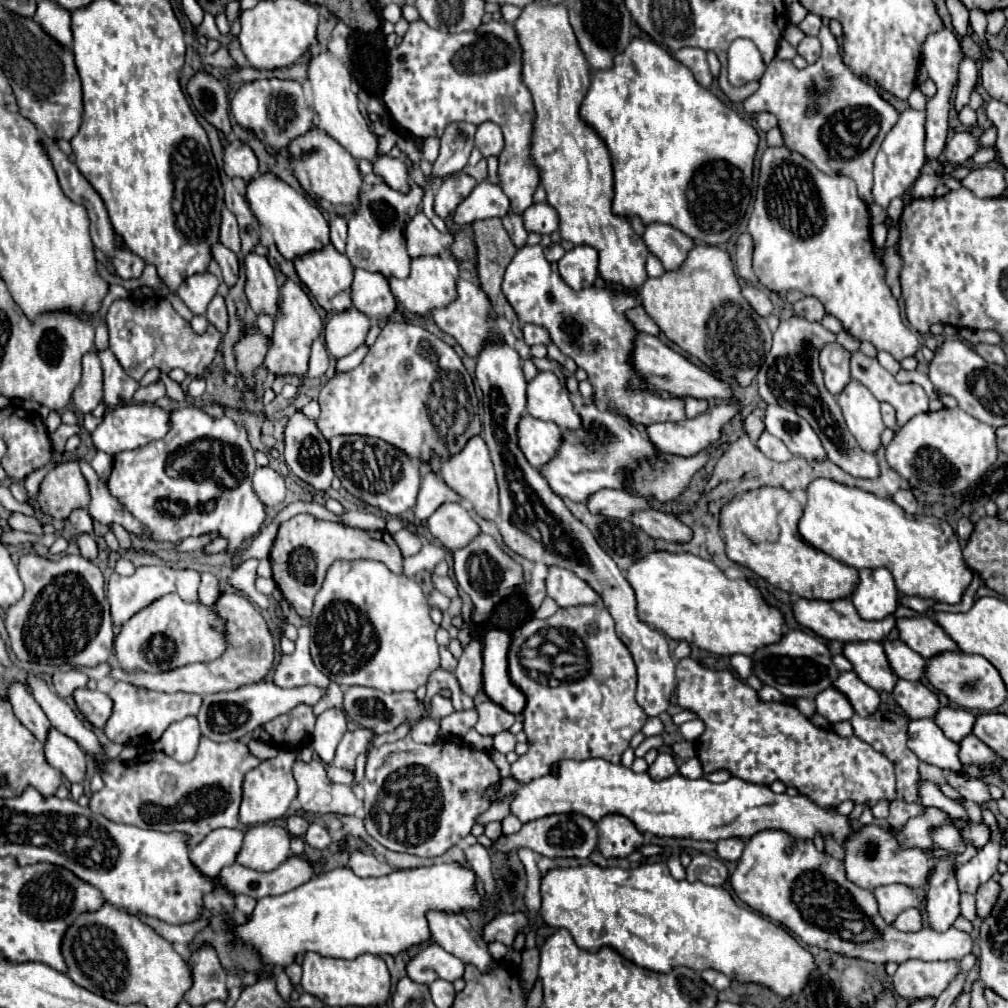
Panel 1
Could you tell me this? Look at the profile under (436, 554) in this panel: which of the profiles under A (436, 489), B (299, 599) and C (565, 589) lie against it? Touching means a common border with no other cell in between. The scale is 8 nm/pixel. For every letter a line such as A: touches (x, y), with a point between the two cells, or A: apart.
A: apart
B: touches (403, 564)
C: apart

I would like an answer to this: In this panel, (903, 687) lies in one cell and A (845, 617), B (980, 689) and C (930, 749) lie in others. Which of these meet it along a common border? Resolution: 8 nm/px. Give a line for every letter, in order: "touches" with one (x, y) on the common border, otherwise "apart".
A: apart
B: touches (931, 687)
C: touches (921, 717)

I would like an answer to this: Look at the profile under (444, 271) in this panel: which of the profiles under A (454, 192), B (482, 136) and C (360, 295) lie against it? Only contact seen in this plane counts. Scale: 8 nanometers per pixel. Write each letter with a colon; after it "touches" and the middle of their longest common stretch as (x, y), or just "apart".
A: apart
B: apart
C: touches (392, 292)

